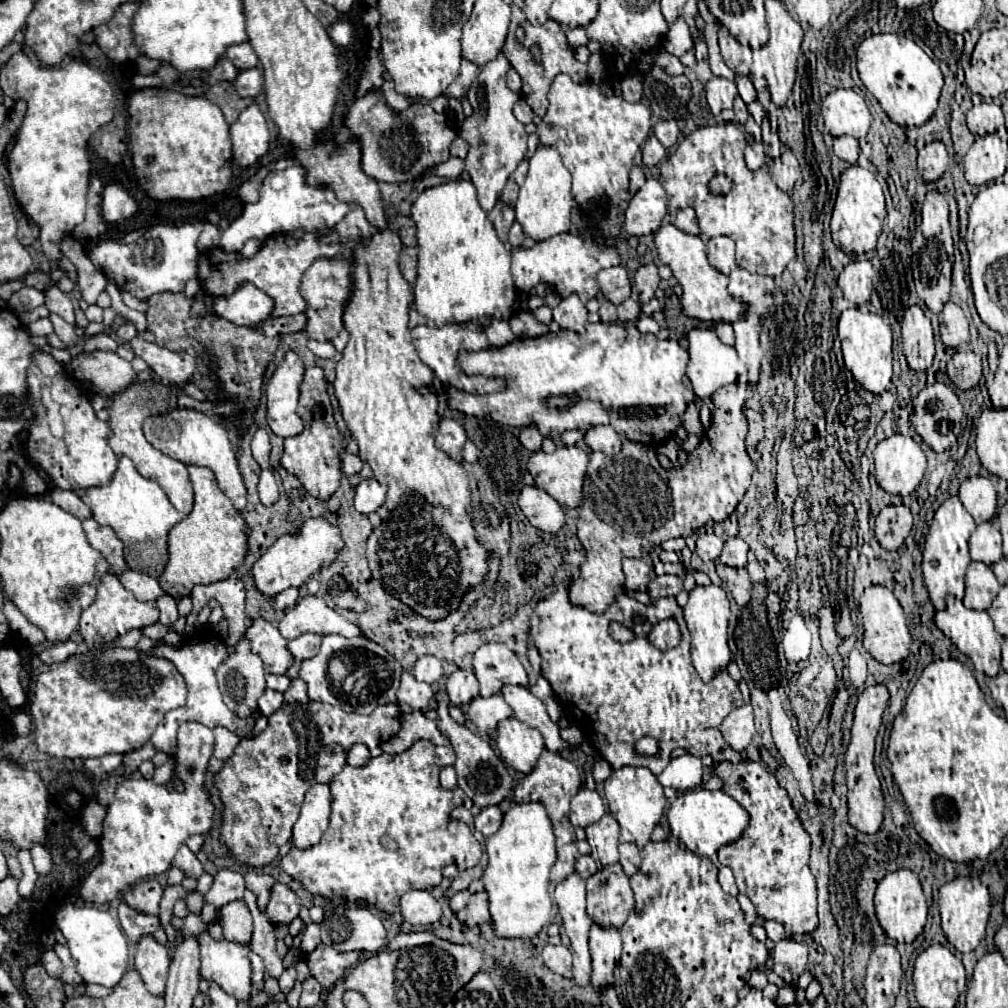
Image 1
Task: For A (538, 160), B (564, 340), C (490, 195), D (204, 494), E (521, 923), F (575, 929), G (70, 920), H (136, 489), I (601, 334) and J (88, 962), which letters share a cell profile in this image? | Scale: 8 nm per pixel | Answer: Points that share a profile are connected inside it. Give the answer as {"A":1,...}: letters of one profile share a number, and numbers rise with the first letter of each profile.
{"A":1,"B":2,"C":3,"D":4,"E":5,"F":6,"G":7,"H":8,"I":2,"J":7}

